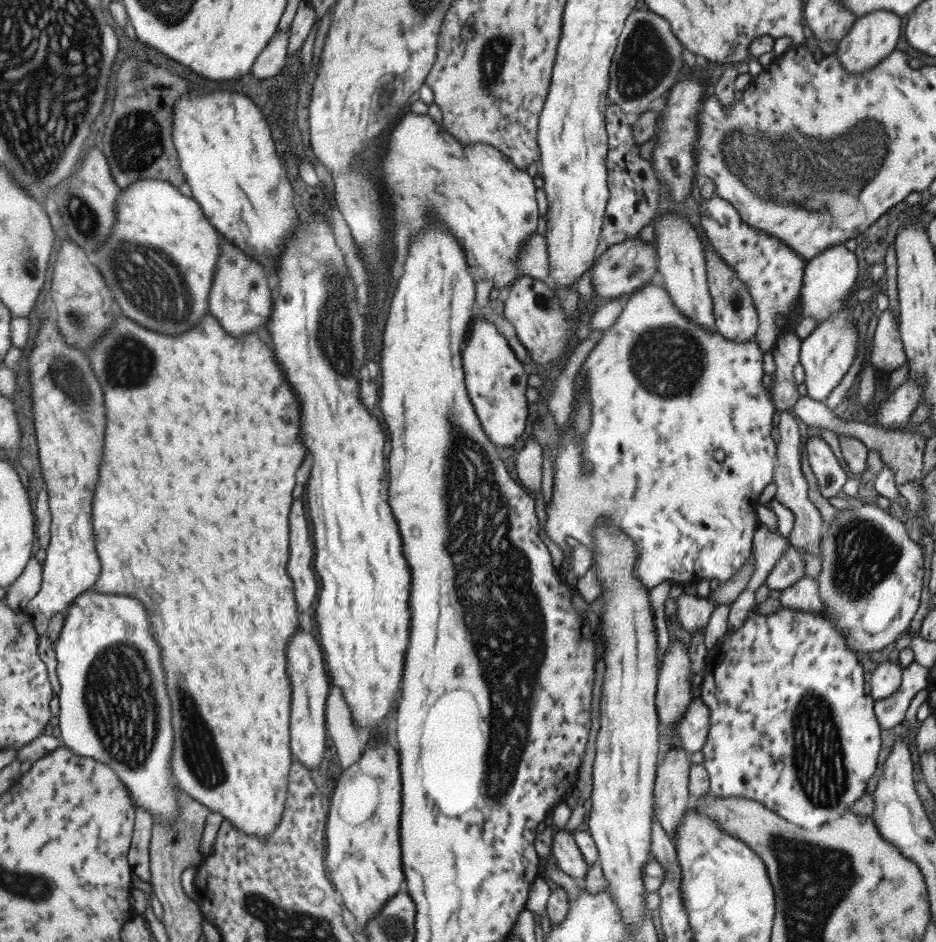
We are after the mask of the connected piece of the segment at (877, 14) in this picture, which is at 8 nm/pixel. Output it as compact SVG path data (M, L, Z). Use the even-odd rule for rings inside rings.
M873 10L869 14L856 17L845 36L838 40L834 55L843 70L859 74L879 64L891 51L897 48L901 32L900 17L889 10Z

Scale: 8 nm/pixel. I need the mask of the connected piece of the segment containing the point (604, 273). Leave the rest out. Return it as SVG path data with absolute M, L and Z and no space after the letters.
M638 236L606 247L597 255L596 263L590 267L592 289L597 293L597 297L630 296L645 286L653 274L657 272L656 249L651 245L651 241L639 241Z

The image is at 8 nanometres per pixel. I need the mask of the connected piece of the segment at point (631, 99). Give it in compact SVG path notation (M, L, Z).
M632 10L622 26L616 47L609 66L608 89L606 98L610 103L618 106L625 114L637 116L647 110L649 102L661 98L673 83L679 78L679 72L684 62L681 59L681 47L677 37L671 32L669 23L649 10Z

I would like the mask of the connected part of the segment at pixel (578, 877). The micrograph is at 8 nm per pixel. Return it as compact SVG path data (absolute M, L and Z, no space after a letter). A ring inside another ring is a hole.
M552 827L554 833L550 844L550 855L559 870L582 884L589 868L572 839L571 832Z

